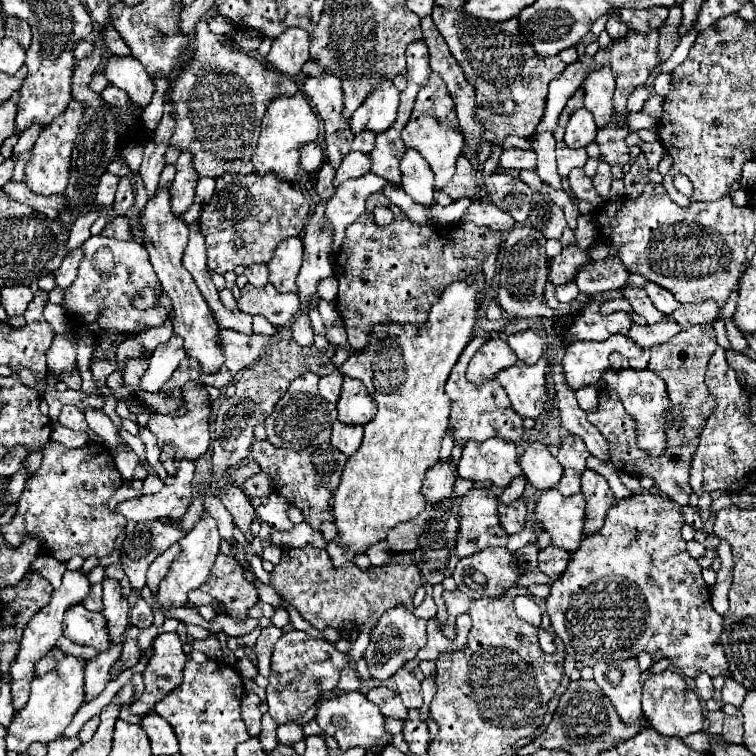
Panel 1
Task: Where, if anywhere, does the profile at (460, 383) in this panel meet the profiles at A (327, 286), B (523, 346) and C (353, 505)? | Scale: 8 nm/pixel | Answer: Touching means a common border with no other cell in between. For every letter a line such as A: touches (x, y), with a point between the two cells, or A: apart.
A: apart
B: apart
C: touches (446, 381)

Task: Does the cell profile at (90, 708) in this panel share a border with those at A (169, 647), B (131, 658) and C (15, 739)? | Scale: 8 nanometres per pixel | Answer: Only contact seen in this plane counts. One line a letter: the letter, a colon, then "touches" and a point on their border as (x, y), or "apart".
A: touches (149, 659)
B: touches (127, 668)
C: touches (71, 720)

